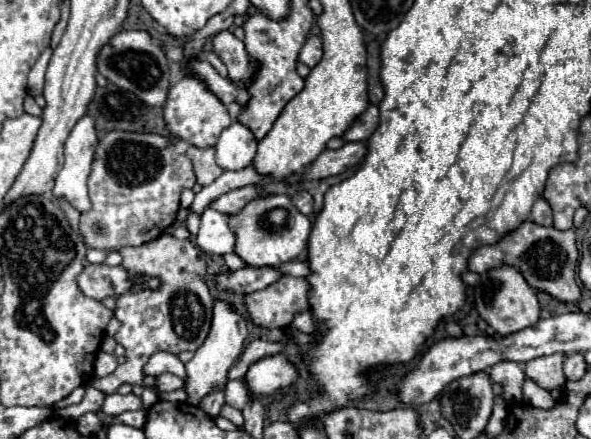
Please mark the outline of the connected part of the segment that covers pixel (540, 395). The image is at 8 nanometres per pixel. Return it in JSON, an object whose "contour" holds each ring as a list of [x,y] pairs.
{"contour":[[[528,378],[522,384],[522,394],[524,394],[524,402],[526,404],[536,406],[536,408],[544,408],[544,410],[552,408],[554,402],[556,402],[548,390],[540,388],[534,380],[528,380]]]}

